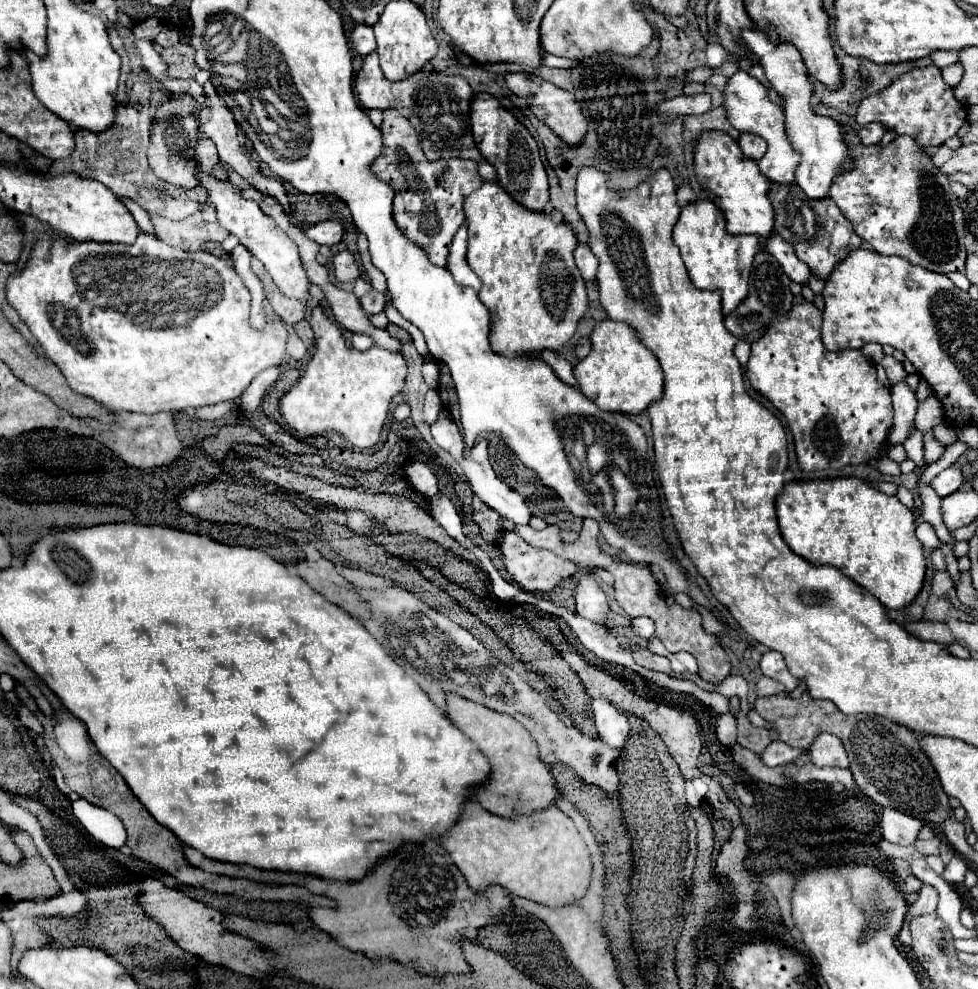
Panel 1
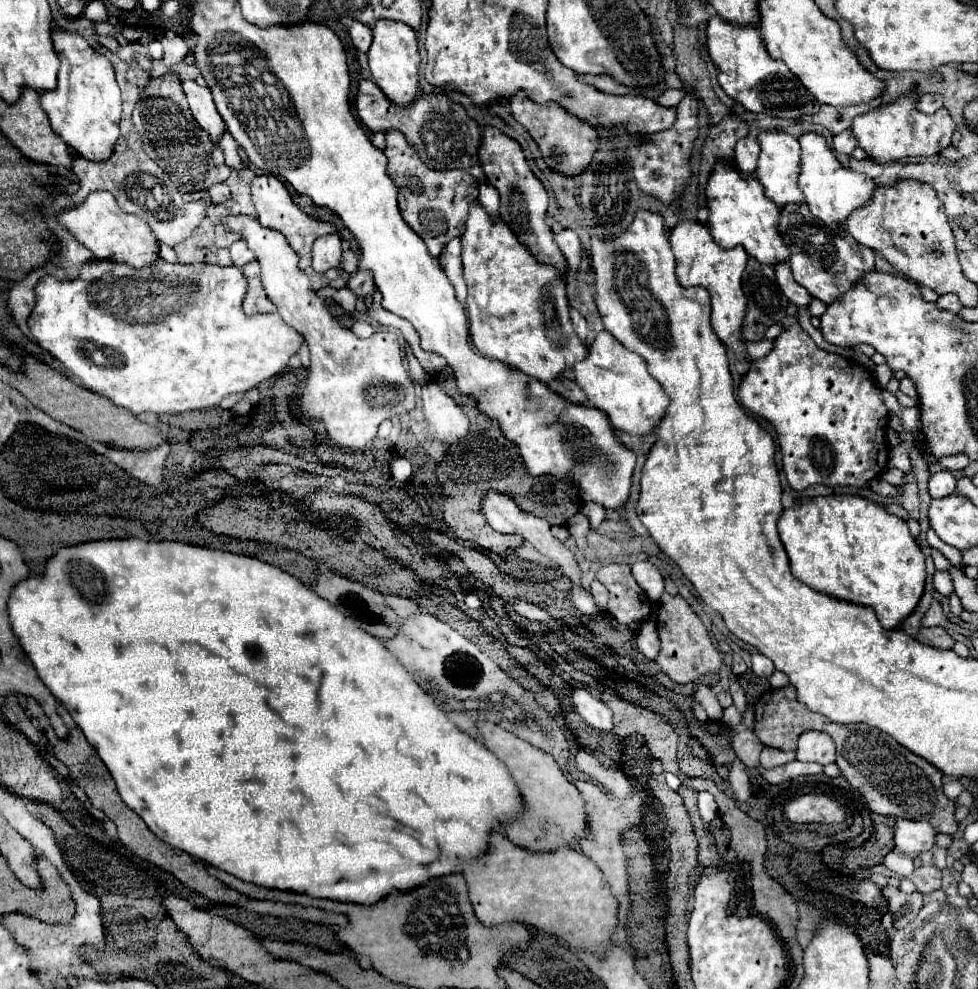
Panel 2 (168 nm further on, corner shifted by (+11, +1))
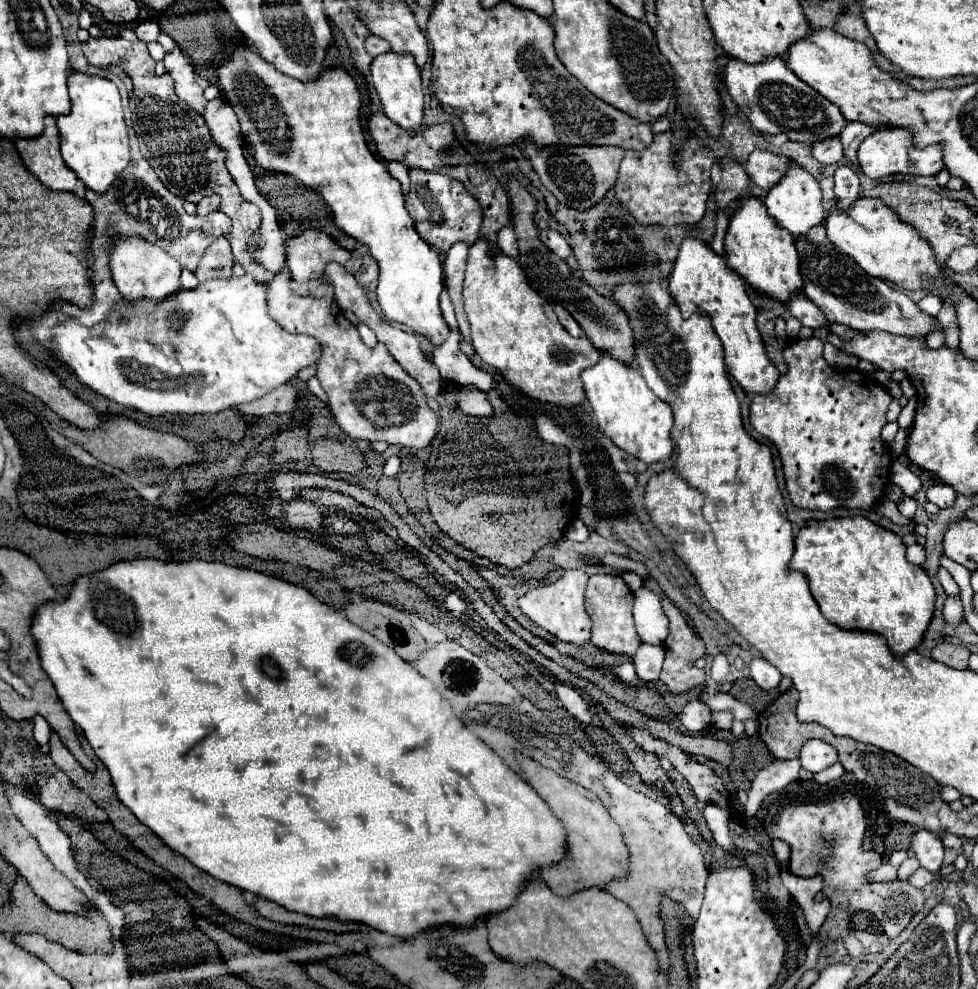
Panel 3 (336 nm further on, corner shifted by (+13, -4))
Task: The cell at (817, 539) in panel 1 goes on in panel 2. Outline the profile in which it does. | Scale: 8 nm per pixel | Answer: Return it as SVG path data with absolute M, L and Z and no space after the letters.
M859 495L811 497L803 503L795 503L789 509L783 509L777 529L791 561L791 573L815 591L833 595L837 599L847 599L851 603L871 605L881 625L891 627L899 627L899 621L907 617L911 609L915 609L925 585L925 557L909 533L907 523L901 517L889 513L885 507Z

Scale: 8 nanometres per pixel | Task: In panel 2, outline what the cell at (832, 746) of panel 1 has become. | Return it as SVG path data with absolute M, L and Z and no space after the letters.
M805 731L797 745L799 761L815 761L819 765L835 763L835 743L823 731Z

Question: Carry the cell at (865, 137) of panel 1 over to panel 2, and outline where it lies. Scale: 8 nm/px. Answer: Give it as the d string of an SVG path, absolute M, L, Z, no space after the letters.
M847 129L847 131L843 131L843 133L839 133L839 135L833 137L833 151L835 153L851 155L855 147L857 147L857 139L855 139L855 135L853 135L851 129Z

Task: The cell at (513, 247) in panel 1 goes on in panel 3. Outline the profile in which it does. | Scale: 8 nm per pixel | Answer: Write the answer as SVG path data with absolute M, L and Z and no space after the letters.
M479 238L469 250L463 280L463 308L471 326L477 356L497 368L509 386L535 402L575 408L585 402L579 374L599 362L601 352L587 338L571 338L557 322L553 308L529 288L521 266L499 254L489 258L489 244Z

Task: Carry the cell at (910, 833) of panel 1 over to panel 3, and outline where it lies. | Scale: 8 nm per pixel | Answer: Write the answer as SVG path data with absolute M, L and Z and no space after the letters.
M919 830L913 836L911 850L925 870L929 870L933 874L941 870L945 848L943 848L943 842L937 838L937 834L933 834L929 830Z

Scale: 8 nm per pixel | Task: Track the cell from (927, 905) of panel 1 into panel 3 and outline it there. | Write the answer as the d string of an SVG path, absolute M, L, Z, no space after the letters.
M848 794L838 796L827 804L797 804L786 806L779 814L779 820L767 828L771 838L783 840L791 848L789 872L801 878L821 876L823 878L823 896L831 900L831 912L821 926L821 940L843 940L851 956L859 954L859 945L849 934L849 922L855 912L873 914L885 934L895 938L909 920L923 908L923 892L913 888L907 880L875 882L867 874L877 870L883 862L881 854L865 852L863 838L869 825L865 806L857 796Z

